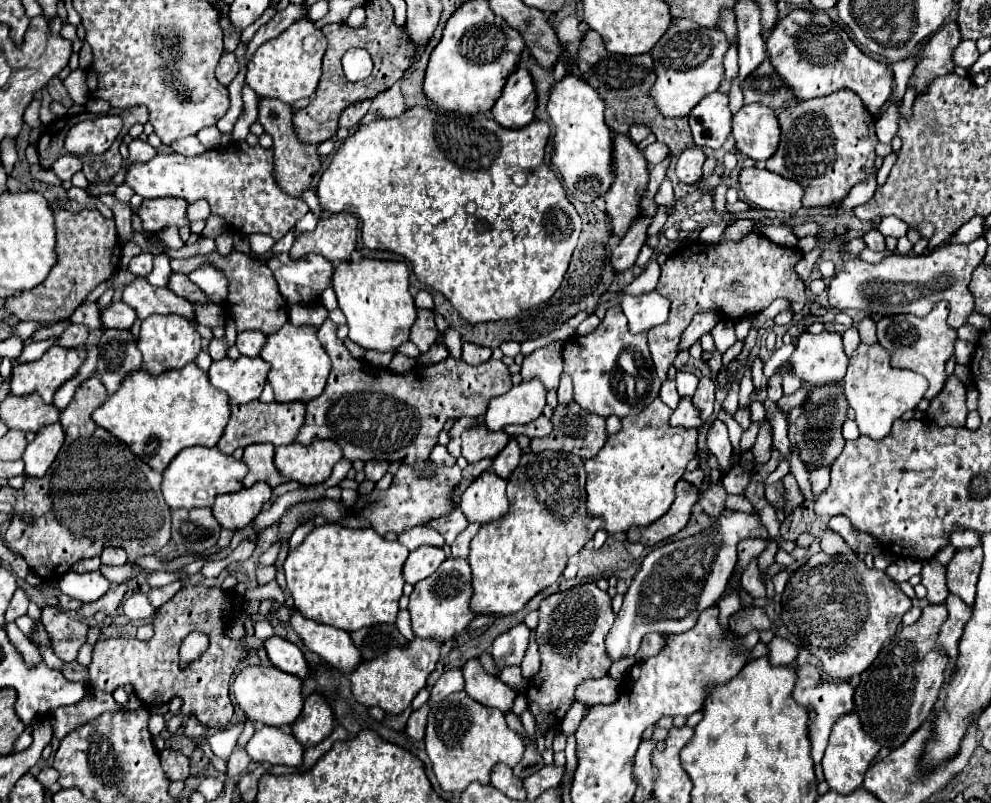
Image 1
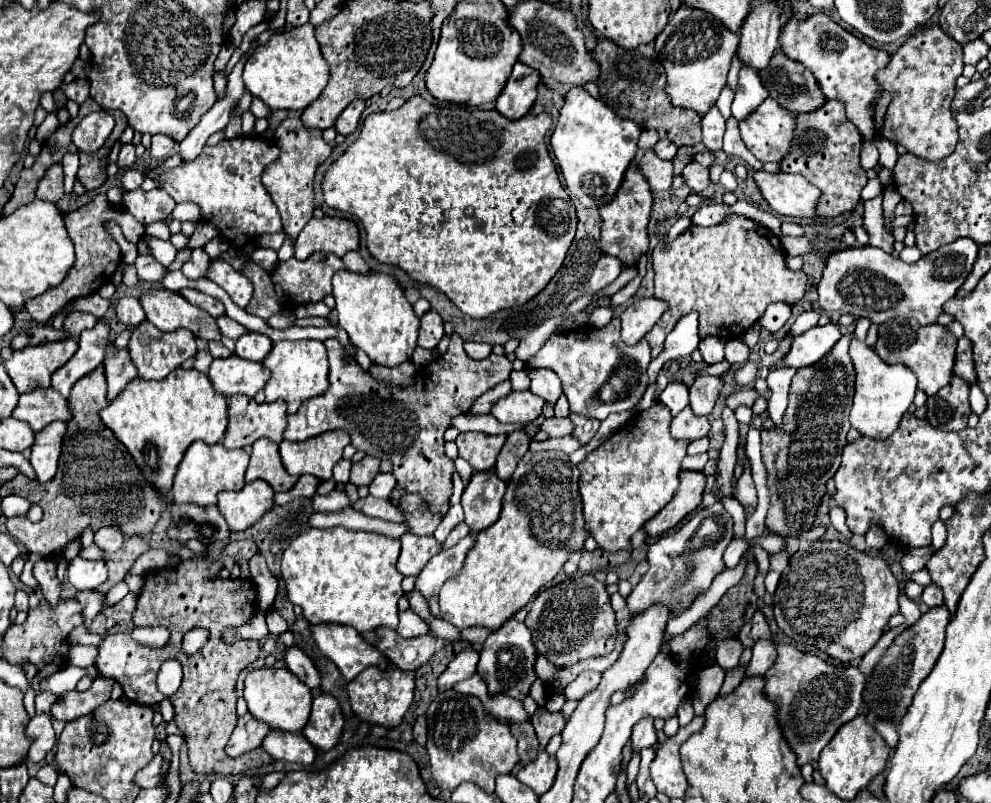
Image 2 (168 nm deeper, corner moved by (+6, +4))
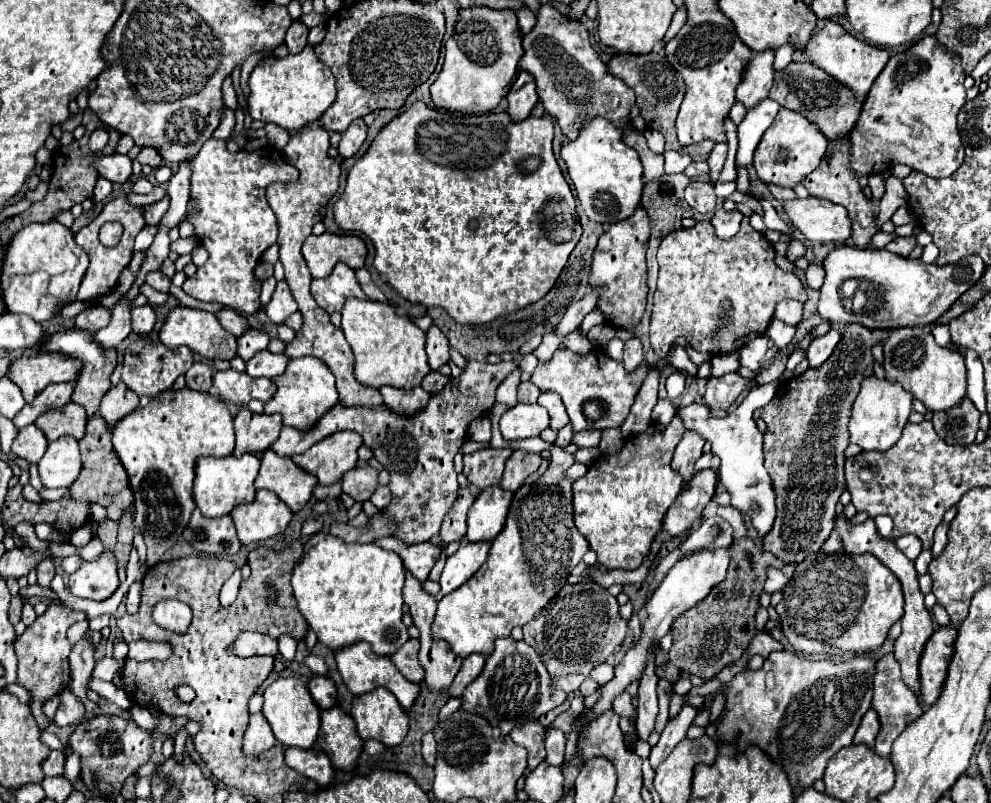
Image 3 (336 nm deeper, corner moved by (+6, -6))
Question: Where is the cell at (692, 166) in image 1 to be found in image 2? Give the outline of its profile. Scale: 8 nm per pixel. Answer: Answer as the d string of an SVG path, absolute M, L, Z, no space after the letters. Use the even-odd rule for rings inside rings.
M689 161L683 169L683 179L693 193L703 193L709 187L709 169L701 167L697 161Z

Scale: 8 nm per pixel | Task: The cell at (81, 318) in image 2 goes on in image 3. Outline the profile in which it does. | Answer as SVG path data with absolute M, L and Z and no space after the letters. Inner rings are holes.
M87 307L85 311L81 311L75 317L75 329L95 333L109 323L109 317L111 317L111 313L105 307Z

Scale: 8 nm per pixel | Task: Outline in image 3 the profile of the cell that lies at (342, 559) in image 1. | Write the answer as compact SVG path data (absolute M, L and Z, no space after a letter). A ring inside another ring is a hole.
M315 533L303 545L303 555L293 567L291 587L299 605L301 615L315 631L317 639L331 649L347 647L349 643L367 641L377 655L391 655L397 651L407 639L407 627L401 623L403 617L403 579L405 569L401 557L393 551L381 549L377 543L345 543L343 539L331 533Z

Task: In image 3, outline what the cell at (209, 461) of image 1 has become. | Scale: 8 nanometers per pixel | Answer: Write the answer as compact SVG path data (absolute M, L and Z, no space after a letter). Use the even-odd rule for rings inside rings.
M245 453L243 457L199 457L195 465L195 483L193 483L193 501L201 515L205 517L223 517L239 503L251 503L255 499L253 481L259 471L259 459Z

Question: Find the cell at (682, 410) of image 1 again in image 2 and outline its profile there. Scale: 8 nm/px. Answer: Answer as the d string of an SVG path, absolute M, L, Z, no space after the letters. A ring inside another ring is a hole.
M685 407L677 417L671 421L671 437L673 439L685 439L695 441L701 437L707 437L709 433L709 419L695 415L689 407Z

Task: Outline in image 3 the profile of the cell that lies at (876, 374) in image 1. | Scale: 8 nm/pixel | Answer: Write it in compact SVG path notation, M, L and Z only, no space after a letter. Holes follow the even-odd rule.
M875 375L865 377L861 383L861 391L853 403L853 413L849 421L851 443L859 445L863 451L885 451L893 447L895 441L901 437L911 411L913 395L909 395L909 391L905 391L899 383L891 383Z

